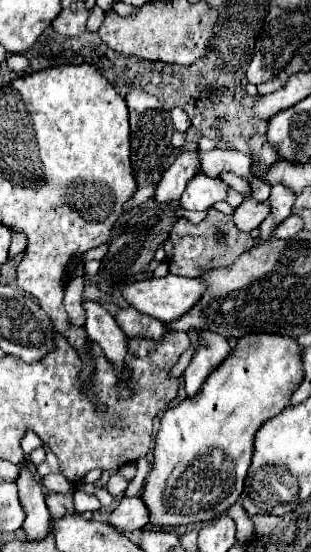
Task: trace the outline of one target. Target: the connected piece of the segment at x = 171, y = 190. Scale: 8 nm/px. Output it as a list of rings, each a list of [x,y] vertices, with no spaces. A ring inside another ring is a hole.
[[[180,152],[174,160],[174,164],[164,172],[162,182],[156,188],[154,198],[158,202],[166,200],[180,200],[186,184],[190,178],[194,178],[196,174],[200,174],[200,152]]]

